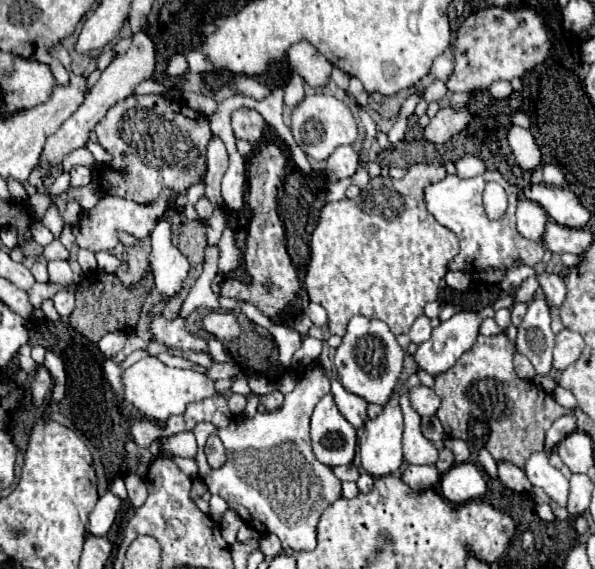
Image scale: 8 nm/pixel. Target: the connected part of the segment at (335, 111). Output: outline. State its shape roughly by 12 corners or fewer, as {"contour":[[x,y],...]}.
{"contour":[[328,94],[292,112],[296,144],[314,160],[358,138],[350,108]]}

